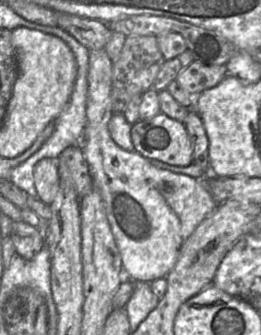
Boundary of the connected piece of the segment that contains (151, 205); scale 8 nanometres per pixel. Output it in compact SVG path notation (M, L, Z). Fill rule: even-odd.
M105 48L90 51L87 80L87 125L82 150L90 170L93 188L98 190L101 195L105 213L121 256L124 277L132 281L151 283L156 279L165 278L173 269L186 239L217 208L218 204L202 180L158 168L136 151L126 151L114 142L108 130L108 123L113 116L112 61Z

